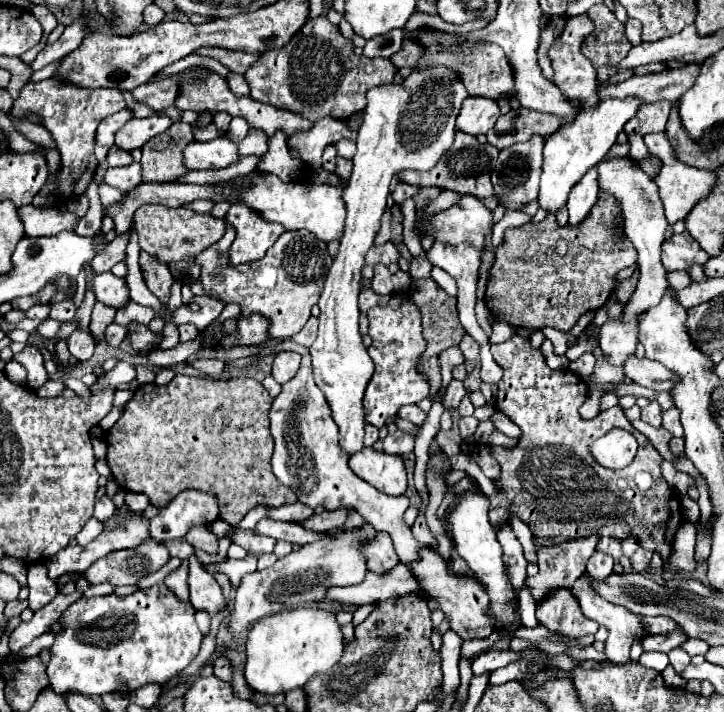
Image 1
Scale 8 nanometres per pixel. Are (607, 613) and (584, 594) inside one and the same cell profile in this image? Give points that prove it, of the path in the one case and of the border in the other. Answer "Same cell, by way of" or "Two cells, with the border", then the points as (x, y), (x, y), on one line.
Same cell, by way of (597, 613)

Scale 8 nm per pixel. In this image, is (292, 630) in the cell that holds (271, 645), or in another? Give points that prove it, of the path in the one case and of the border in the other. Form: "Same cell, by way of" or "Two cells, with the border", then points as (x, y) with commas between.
Same cell, by way of (281, 639)

